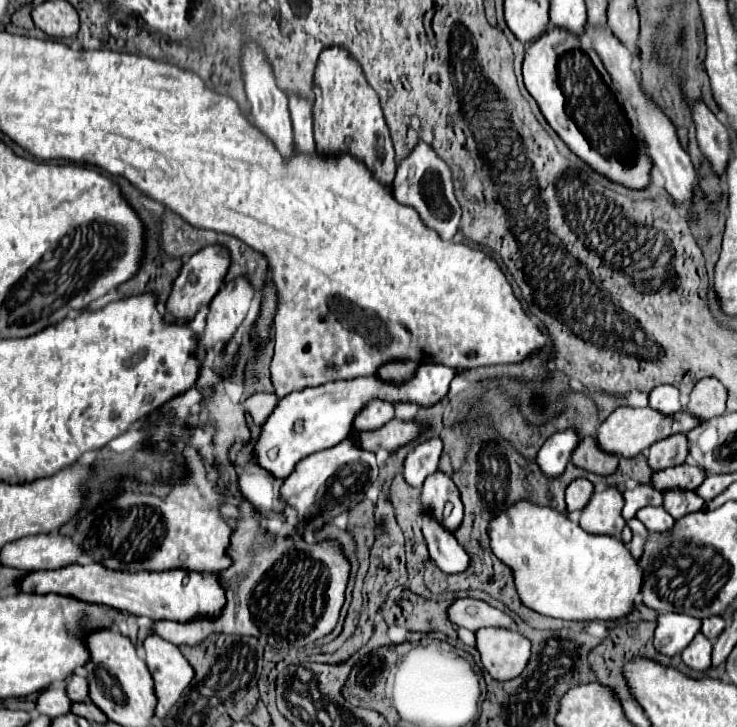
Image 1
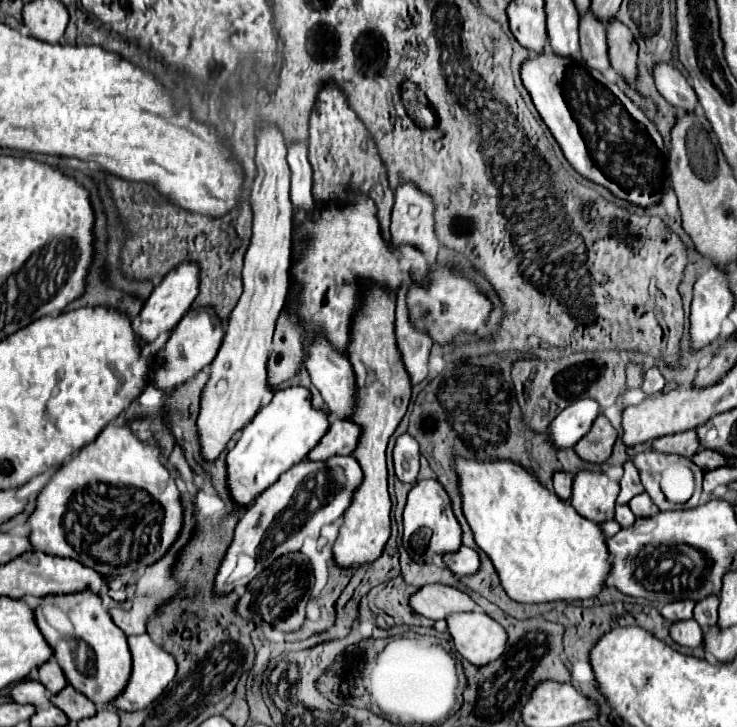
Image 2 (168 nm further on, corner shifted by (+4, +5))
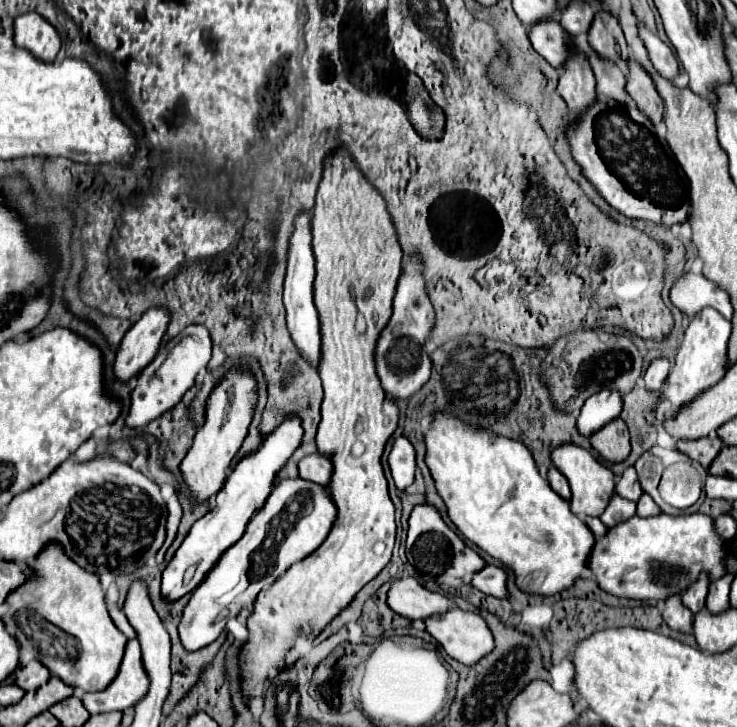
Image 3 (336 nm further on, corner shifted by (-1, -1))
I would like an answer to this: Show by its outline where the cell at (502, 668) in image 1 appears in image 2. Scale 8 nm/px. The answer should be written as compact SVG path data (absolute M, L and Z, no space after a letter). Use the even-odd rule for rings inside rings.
M460 612L446 618L454 646L474 666L486 666L506 652L506 630L486 612Z

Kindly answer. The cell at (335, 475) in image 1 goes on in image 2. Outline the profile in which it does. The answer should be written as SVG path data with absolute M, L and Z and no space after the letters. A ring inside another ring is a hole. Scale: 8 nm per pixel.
M332 456L324 462L302 460L284 472L272 486L268 486L240 518L234 542L228 548L216 576L216 590L234 590L246 586L256 574L272 564L282 554L302 548L306 538L318 540L322 526L338 520L352 504L352 494L362 482L362 468L354 456Z

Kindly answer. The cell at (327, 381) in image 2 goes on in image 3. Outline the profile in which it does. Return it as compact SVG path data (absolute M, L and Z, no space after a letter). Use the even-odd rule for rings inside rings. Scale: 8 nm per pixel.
M301 214L295 220L295 232L291 236L289 246L289 266L285 276L285 310L287 310L287 326L291 338L299 352L317 368L319 366L319 350L321 350L321 336L319 336L319 314L313 304L313 280L315 280L315 258L311 250L311 216Z

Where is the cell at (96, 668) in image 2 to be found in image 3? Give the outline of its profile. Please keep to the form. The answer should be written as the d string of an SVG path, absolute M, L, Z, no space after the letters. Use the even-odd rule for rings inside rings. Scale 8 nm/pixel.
M49 542L33 558L33 564L29 564L29 568L33 570L33 576L21 588L10 593L5 603L15 612L21 608L29 608L27 610L29 616L25 616L25 618L31 618L31 620L25 620L23 630L27 632L27 636L33 640L33 644L37 648L37 660L43 666L47 666L47 670L53 676L59 676L63 682L77 688L79 692L81 690L97 692L97 690L107 688L119 672L119 664L121 664L121 658L125 652L127 638L123 638L123 634L117 630L117 626L109 618L109 612L103 602L103 588L99 584L99 578L95 574L83 570L79 564L71 562L71 558L67 558L67 554L63 554L63 548L55 546L55 542Z

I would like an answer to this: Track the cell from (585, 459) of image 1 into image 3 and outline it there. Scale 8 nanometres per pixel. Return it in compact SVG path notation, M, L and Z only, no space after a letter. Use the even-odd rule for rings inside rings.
M621 418L611 420L599 432L591 434L591 446L609 462L623 462L629 452L629 430Z

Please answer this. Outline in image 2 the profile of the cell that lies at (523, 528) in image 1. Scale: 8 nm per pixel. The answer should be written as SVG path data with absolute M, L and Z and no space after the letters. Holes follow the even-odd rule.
M468 462L452 464L460 476L464 516L474 532L476 544L492 560L506 594L524 604L556 602L556 600L590 600L598 596L610 576L610 552L602 536L602 528L582 518L568 502L560 500L524 468L510 462Z

